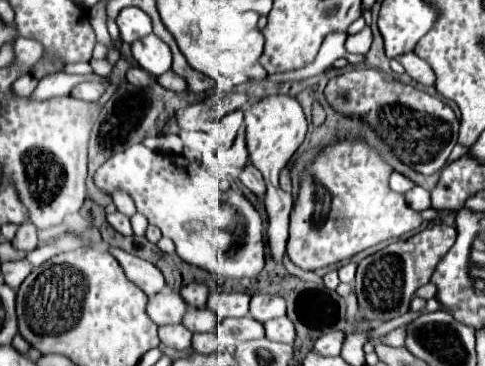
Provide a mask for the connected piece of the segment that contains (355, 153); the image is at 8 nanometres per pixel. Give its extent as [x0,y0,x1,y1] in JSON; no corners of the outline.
[290,142,424,270]

